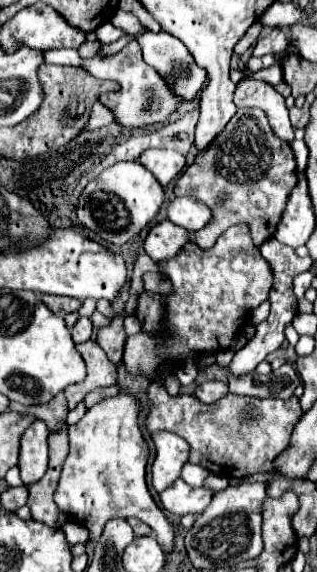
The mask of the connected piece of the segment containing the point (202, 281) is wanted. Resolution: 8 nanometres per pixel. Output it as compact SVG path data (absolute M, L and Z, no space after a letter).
M245 225L229 227L225 233L219 235L213 247L201 249L195 241L187 243L175 259L165 259L157 261L159 271L171 281L171 293L163 295L163 327L161 327L161 341L157 341L153 335L139 331L125 341L125 351L123 351L123 365L131 375L143 375L147 379L153 379L159 369L165 363L179 363L185 361L189 355L203 355L203 353L219 353L231 349L231 343L245 323L245 319L255 311L269 295L273 275L271 275L271 265L263 259L259 249L255 249L251 235L247 233Z

